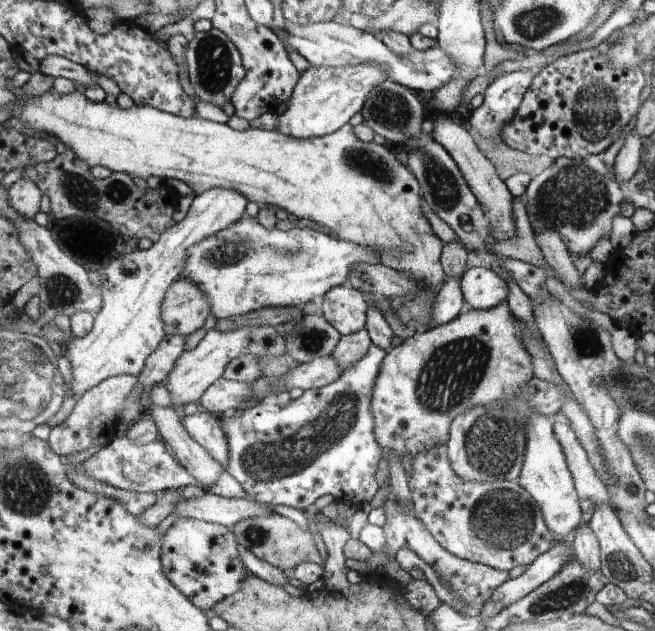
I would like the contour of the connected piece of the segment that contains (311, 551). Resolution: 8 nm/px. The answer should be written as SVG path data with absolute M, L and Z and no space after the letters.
M275 514L271 517L254 517L246 519L233 528L235 537L238 538L238 544L243 549L249 550L256 558L282 569L283 571L292 571L299 567L299 564L311 562L325 566L323 556L319 554L314 542L314 535L308 530L301 530L299 524L293 520Z

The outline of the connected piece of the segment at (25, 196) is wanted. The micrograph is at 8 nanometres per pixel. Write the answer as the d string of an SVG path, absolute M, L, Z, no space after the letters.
M20 178L8 190L9 204L22 218L33 219L41 210L42 192L31 179Z

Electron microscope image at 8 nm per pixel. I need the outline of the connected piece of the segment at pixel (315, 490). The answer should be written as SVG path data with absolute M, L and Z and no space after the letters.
M373 344L371 350L369 350L369 354L367 354L363 360L359 360L353 368L349 368L336 382L324 388L304 391L298 399L291 400L283 408L280 408L276 402L261 402L261 404L247 409L240 415L222 418L230 446L230 459L227 470L241 483L241 486L247 491L249 497L257 499L259 503L287 505L306 514L312 513L315 500L321 498L321 496L325 496L325 494L333 496L335 503L349 502L351 506L356 506L357 508L362 506L363 502L373 500L373 496L379 492L377 489L381 487L378 480L378 470L385 456L383 446L381 446L381 442L379 442L377 436L375 436L376 421L373 400L375 400L377 380L379 380L379 376L382 374L381 364L383 365L387 354L388 352L385 352L383 348L379 348L379 346Z

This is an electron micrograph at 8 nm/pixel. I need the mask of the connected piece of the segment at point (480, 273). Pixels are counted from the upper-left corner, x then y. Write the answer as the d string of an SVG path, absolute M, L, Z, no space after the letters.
M471 268L460 280L468 308L479 311L497 308L508 301L510 287L505 278L489 268Z

